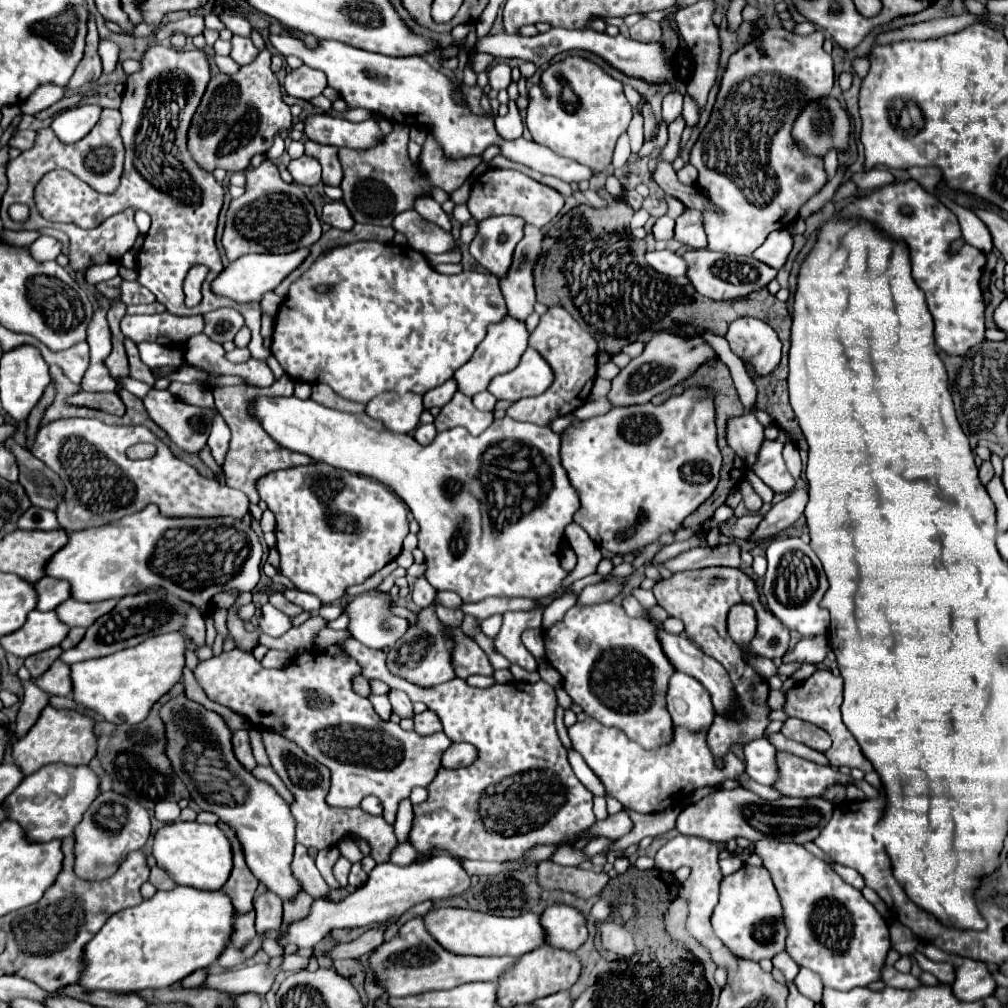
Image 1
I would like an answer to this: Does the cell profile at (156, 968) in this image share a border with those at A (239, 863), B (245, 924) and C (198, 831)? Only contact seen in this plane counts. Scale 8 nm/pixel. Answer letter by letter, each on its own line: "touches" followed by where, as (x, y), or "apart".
A: touches (230, 900)
B: touches (232, 929)
C: touches (198, 888)

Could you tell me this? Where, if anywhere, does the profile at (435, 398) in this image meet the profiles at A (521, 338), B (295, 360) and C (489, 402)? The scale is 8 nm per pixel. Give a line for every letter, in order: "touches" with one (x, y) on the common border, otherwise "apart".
A: touches (456, 382)
B: touches (438, 385)
C: apart

